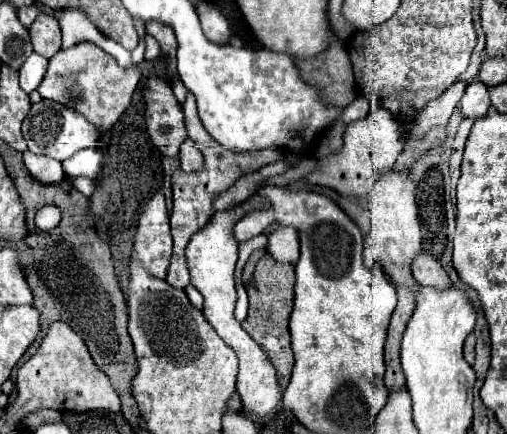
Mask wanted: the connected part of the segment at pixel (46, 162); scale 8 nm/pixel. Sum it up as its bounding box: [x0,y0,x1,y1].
[23,151,65,183]

